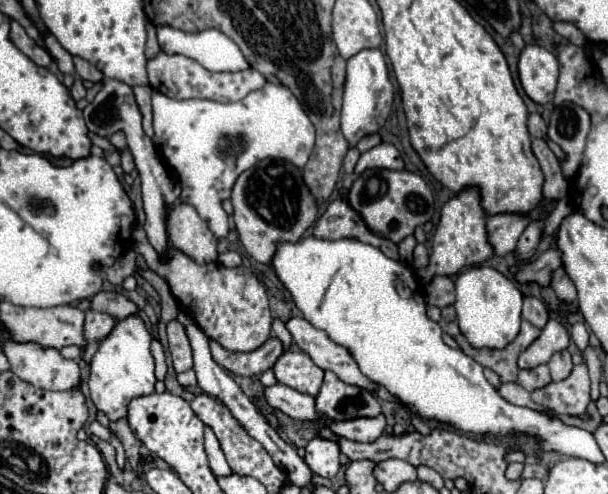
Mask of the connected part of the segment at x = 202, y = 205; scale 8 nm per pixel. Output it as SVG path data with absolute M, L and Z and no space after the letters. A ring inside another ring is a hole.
M267 82L267 86L264 85L261 90L251 92L243 100L231 104L211 100L173 100L165 98L159 92L153 94L153 128L155 128L153 142L163 160L167 162L167 166L173 168L179 176L183 188L181 202L191 204L199 212L199 216L209 224L211 232L217 238L225 238L229 234L229 222L221 202L229 198L231 186L235 184L237 176L243 170L251 168L263 158L273 158L277 154L285 154L285 160L303 168L313 150L315 128L305 110L301 108L299 100L293 96L293 92L289 92L289 88L285 88L283 84Z

